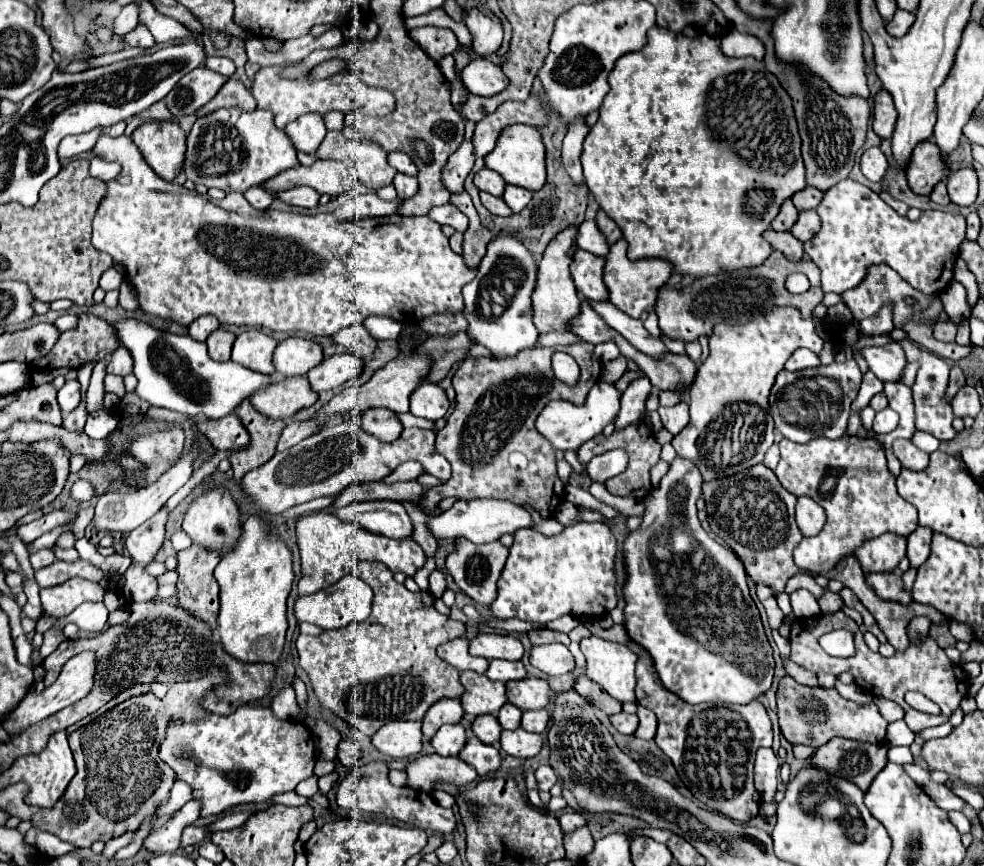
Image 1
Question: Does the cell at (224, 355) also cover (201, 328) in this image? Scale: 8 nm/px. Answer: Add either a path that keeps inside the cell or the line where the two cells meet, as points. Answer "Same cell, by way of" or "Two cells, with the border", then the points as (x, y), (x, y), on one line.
Two cells, with the border (206, 342), (206, 339), (208, 339), (208, 337), (212, 333), (214, 333), (214, 331), (217, 331), (221, 327)

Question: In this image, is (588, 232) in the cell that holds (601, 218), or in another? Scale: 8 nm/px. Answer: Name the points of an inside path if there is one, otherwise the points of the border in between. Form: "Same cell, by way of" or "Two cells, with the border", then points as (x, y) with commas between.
Two cells, with the border (595, 221), (596, 225), (598, 226), (598, 229), (602, 232), (602, 235), (604, 235), (606, 243), (608, 243), (609, 246)

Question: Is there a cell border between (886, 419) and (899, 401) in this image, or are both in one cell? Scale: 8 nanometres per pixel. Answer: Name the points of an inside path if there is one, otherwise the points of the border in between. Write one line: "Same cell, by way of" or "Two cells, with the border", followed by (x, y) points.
Two cells, with the border (876, 434), (891, 433), (899, 425), (898, 413), (896, 413), (896, 411), (894, 411), (893, 409), (890, 409), (888, 406)

